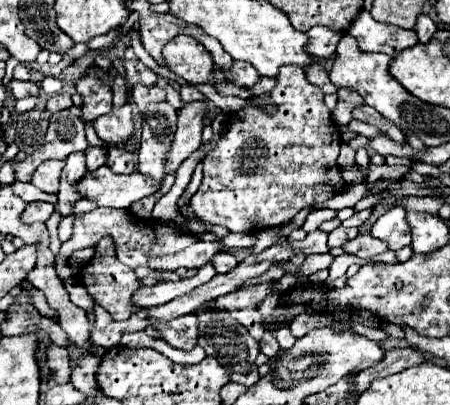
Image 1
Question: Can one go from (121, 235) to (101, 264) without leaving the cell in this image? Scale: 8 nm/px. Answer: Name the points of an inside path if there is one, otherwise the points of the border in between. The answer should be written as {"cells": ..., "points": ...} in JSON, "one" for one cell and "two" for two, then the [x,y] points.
{"cells":"two","points":[[95,250],[103,238],[109,237],[113,241],[113,252],[118,261],[134,270]]}

